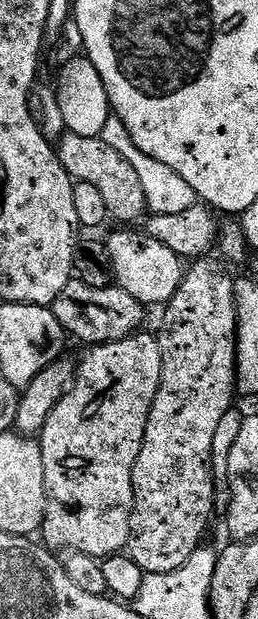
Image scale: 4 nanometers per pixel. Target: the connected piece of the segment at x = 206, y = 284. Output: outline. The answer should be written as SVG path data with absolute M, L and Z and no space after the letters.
M203 257L191 262L185 268L182 276L182 284L176 289L170 302L165 304L166 316L162 319L162 332L157 332L156 338L162 347L162 380L160 389L154 398L154 404L148 417L148 425L144 433L144 441L140 449L140 457L136 457L134 466L134 507L130 510L130 540L126 542L125 550L128 556L143 573L146 575L163 575L172 573L192 557L192 553L197 551L203 542L202 534L206 531L206 526L210 523L210 513L214 509L214 472L210 469L212 461L212 437L216 429L220 426L220 420L224 418L224 413L232 410L233 399L236 399L236 384L234 382L234 370L236 369L236 341L238 340L238 318L236 317L236 297L234 296L235 276L229 275L225 271L227 268L221 262L213 263L213 258Z

